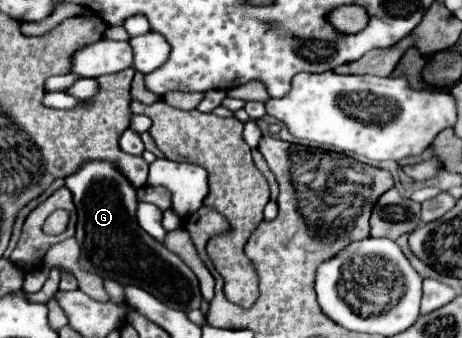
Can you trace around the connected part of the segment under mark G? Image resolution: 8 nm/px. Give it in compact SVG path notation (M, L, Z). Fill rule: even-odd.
M85 161L73 175L65 177L65 185L73 195L73 203L77 207L77 243L81 247L81 257L79 265L87 271L93 271L95 275L103 279L113 279L121 285L137 285L151 295L155 295L161 303L165 303L171 309L189 313L193 309L201 307L201 293L199 293L199 281L195 273L163 243L157 239L149 237L141 227L137 225L135 219L135 209L137 209L137 191L131 185L131 181L119 171L119 167L111 161Z

